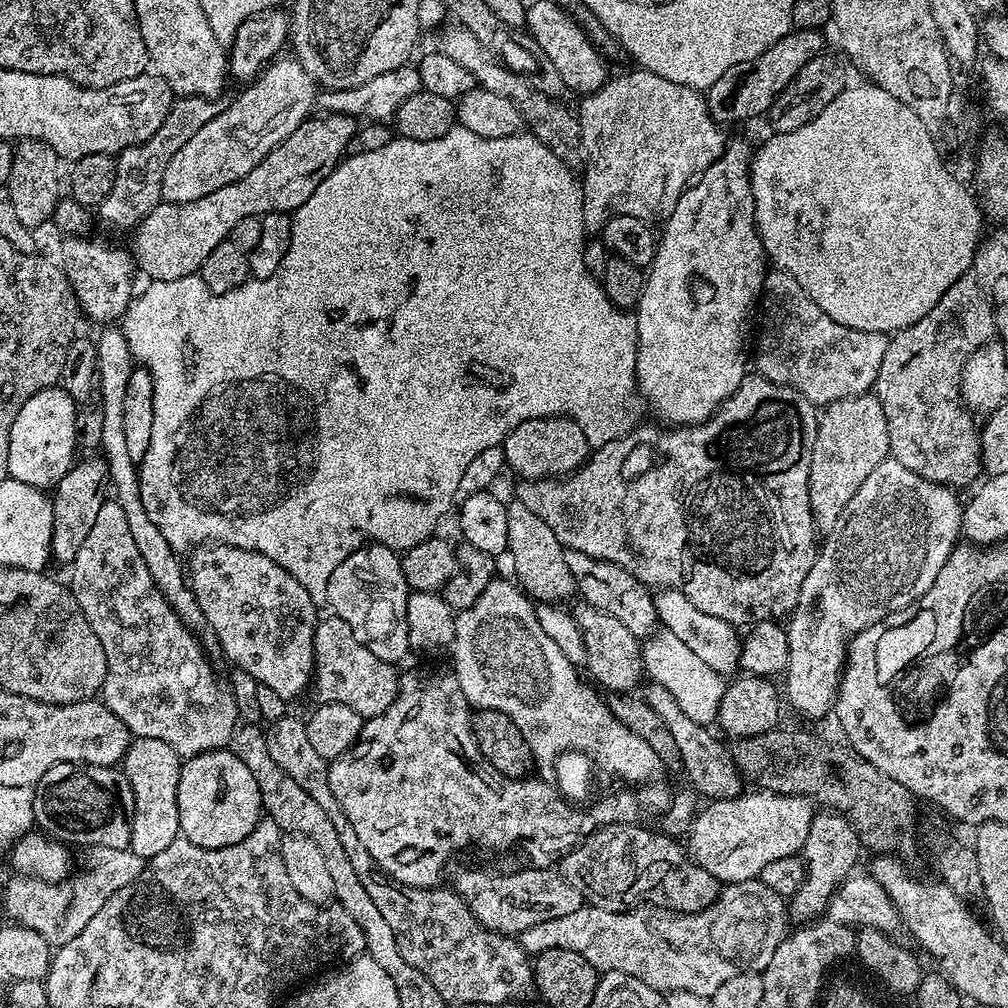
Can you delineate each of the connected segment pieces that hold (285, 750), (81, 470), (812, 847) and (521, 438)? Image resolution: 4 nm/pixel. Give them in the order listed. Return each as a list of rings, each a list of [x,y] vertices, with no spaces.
[[[284,714],[271,727],[273,728],[269,727],[266,732],[266,746],[270,746],[270,758],[274,758],[274,762],[282,766],[284,773],[294,778],[294,782],[298,782],[298,786],[302,786],[302,790],[306,790],[306,794],[310,794],[310,798],[314,798],[314,802],[318,802],[318,806],[326,810],[330,822],[334,822],[334,830],[338,830],[338,838],[342,841],[342,850],[346,850],[346,858],[350,858],[357,866],[363,865],[362,862],[369,859],[368,852],[362,846],[362,842],[358,842],[358,834],[354,834],[354,826],[350,826],[350,820],[346,818],[330,790],[328,764],[311,748],[310,741],[306,738],[304,720],[300,718],[295,720],[290,714]]]
[[[88,454],[83,458],[85,460],[77,459],[72,467],[68,469],[68,473],[59,480],[54,486],[54,493],[51,497],[52,513],[54,514],[54,530],[52,531],[52,560],[55,563],[70,566],[76,560],[78,550],[82,546],[82,542],[86,542],[86,534],[90,534],[90,530],[94,530],[94,522],[98,519],[98,510],[102,510],[106,499],[104,493],[104,484],[106,488],[106,481],[109,479],[108,462],[100,454]]]
[[[820,810],[815,813],[810,822],[810,830],[806,830],[806,838],[802,849],[802,859],[807,868],[807,876],[800,887],[790,896],[792,912],[797,921],[811,922],[827,909],[840,884],[853,875],[856,859],[862,855],[860,839],[850,826],[845,816],[836,812]]]
[[[547,416],[527,420],[512,428],[504,439],[504,462],[517,472],[520,480],[563,478],[584,465],[590,449],[582,430],[567,416]]]

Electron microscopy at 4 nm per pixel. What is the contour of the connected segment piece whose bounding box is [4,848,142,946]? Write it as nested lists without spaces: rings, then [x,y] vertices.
[[[122,848],[103,849],[104,864],[92,864],[85,872],[80,872],[76,877],[73,875],[72,888],[68,882],[49,882],[46,880],[36,880],[33,876],[17,875],[17,880],[12,880],[8,884],[8,889],[4,892],[4,908],[12,915],[11,919],[19,924],[21,928],[29,928],[46,938],[49,946],[59,946],[78,938],[82,930],[86,930],[90,920],[106,906],[106,902],[118,890],[131,888],[142,875],[142,861],[140,857],[132,855],[131,851]]]

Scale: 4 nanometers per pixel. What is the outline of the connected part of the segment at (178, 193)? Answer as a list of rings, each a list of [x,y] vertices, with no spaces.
[[[296,59],[279,60],[265,67],[249,83],[253,84],[229,108],[221,107],[216,116],[210,118],[210,122],[206,122],[206,126],[202,126],[202,130],[198,130],[198,134],[194,134],[194,138],[190,138],[190,142],[186,142],[182,150],[178,150],[178,154],[174,154],[174,158],[170,158],[162,174],[162,190],[160,191],[161,197],[167,203],[194,202],[200,198],[206,198],[206,194],[214,194],[214,190],[222,190],[222,186],[230,186],[230,182],[238,182],[238,178],[246,178],[246,174],[250,174],[250,170],[254,170],[254,166],[258,166],[262,158],[270,154],[270,150],[278,147],[293,130],[309,119],[311,112],[308,111],[316,100],[317,85],[312,83],[306,70],[302,70],[302,66]]]

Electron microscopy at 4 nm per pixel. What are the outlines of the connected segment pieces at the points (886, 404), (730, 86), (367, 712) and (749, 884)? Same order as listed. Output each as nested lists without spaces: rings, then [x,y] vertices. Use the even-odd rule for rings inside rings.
[[[961,278],[949,286],[946,294],[942,294],[936,303],[934,318],[925,318],[891,337],[886,358],[882,358],[882,370],[878,370],[874,395],[880,400],[882,414],[886,414],[891,459],[897,460],[906,470],[933,482],[957,480],[960,484],[968,484],[976,475],[981,475],[978,424],[961,403],[960,372],[970,354],[989,343],[995,332],[996,317],[988,297],[975,280]]]
[[[814,28],[790,31],[778,38],[774,46],[762,50],[758,58],[750,62],[738,62],[738,66],[730,66],[730,70],[726,70],[726,74],[722,74],[718,82],[706,89],[706,103],[710,115],[724,126],[762,115],[776,99],[777,103],[789,91],[788,83],[791,80],[793,83],[800,73],[809,67],[808,63],[823,50],[824,34]]]
[[[335,614],[321,619],[316,625],[314,634],[314,689],[316,700],[321,704],[341,704],[350,706],[362,717],[381,716],[396,701],[396,693],[400,691],[398,672],[393,665],[380,660],[338,618]]]
[[[757,879],[745,880],[742,884],[728,884],[713,899],[712,905],[701,912],[681,912],[669,914],[656,910],[649,914],[644,910],[611,912],[591,906],[582,906],[574,914],[562,918],[550,918],[550,922],[538,922],[520,933],[518,943],[525,952],[535,954],[546,950],[574,950],[590,966],[605,972],[630,974],[646,982],[646,986],[659,992],[689,992],[701,998],[711,998],[714,990],[722,986],[732,976],[737,975],[736,964],[748,964],[760,952],[760,947],[768,940],[768,904],[764,895],[769,895],[769,888]]]

